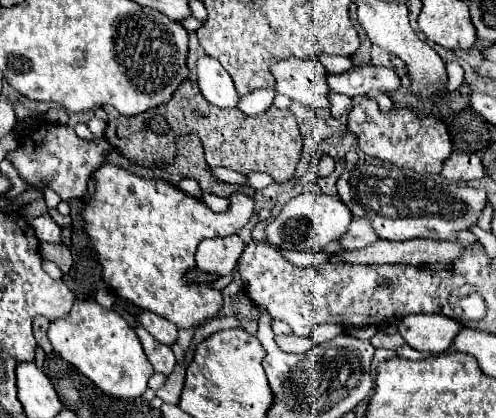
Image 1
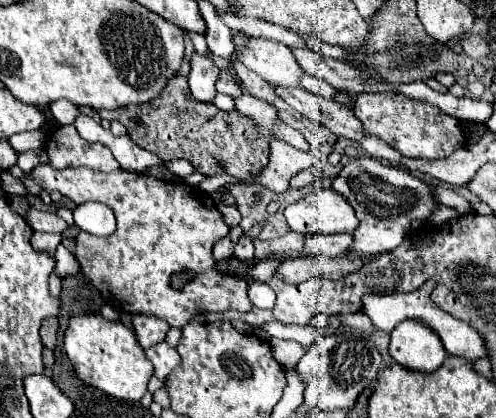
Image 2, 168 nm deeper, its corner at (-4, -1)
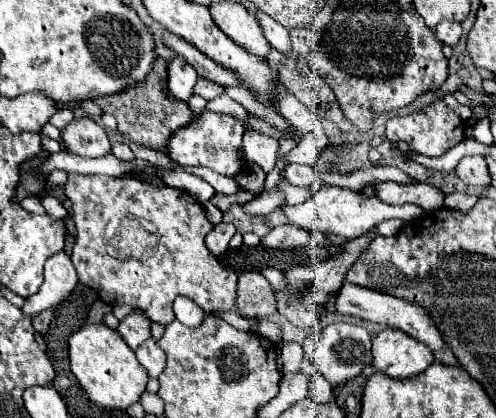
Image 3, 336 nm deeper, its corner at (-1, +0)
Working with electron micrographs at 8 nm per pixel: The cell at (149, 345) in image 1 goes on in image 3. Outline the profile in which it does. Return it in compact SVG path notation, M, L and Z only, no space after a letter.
M145 340L137 350L135 350L137 360L141 362L141 366L145 366L145 370L149 372L151 378L157 378L161 374L161 370L165 368L165 352L157 346L155 340Z

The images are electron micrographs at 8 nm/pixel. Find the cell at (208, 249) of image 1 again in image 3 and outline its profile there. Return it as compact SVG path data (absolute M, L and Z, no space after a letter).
M221 222L221 224L213 226L213 230L207 234L205 244L215 256L219 256L219 254L223 254L227 250L227 244L229 244L233 234L235 234L235 226L227 224L227 222Z

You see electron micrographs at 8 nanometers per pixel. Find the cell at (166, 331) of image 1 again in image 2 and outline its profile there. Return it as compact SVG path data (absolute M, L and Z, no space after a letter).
M132 315L132 323L134 323L134 333L136 333L140 345L144 345L144 349L152 347L156 343L162 343L166 339L166 333L170 331L170 325L158 317Z

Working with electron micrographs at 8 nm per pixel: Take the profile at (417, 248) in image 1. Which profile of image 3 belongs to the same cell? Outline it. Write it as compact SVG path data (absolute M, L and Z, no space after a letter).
M243 272L237 278L237 314L243 318L265 318L275 314L273 286L257 272Z

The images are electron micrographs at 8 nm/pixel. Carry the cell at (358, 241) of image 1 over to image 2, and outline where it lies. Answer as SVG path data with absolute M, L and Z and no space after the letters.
M338 233L338 235L308 235L306 237L306 247L324 257L342 257L348 253L352 245L352 235L350 233Z

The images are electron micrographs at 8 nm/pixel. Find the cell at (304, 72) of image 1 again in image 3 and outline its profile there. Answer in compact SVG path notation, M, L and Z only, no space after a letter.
M213 2L209 4L209 12L229 38L245 46L251 54L267 58L269 44L261 38L261 28L257 28L257 22L253 22L253 16L241 2Z

